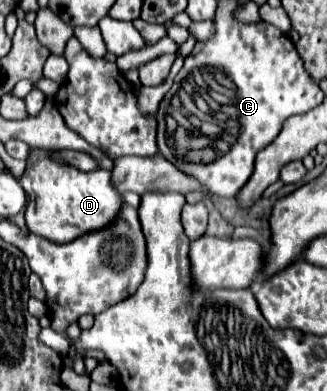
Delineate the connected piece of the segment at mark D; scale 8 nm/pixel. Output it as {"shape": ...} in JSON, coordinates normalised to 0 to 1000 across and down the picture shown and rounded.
{"shape":[[[138,379],[89,384],[83,425],[64,450],[64,476],[89,501],[89,522],[76,532],[83,588],[144,609],[150,619],[199,624],[260,593],[339,573],[376,506],[346,486],[333,435],[303,430],[291,440],[248,440],[217,419],[168,409],[162,394],[168,384]]]}

